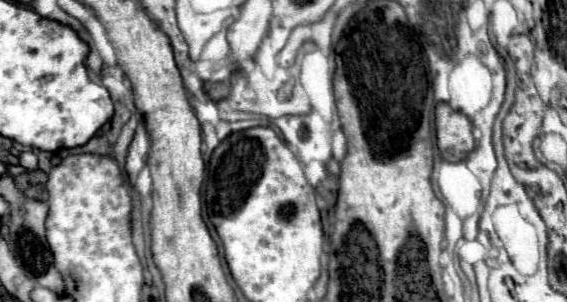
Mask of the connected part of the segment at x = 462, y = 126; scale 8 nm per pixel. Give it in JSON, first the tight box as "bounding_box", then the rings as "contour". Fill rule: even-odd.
{"bounding_box":[436,103,474,161],"contour":[[[446,103],[436,105],[436,139],[446,161],[462,161],[474,149],[472,123],[466,115],[450,109]]]}

